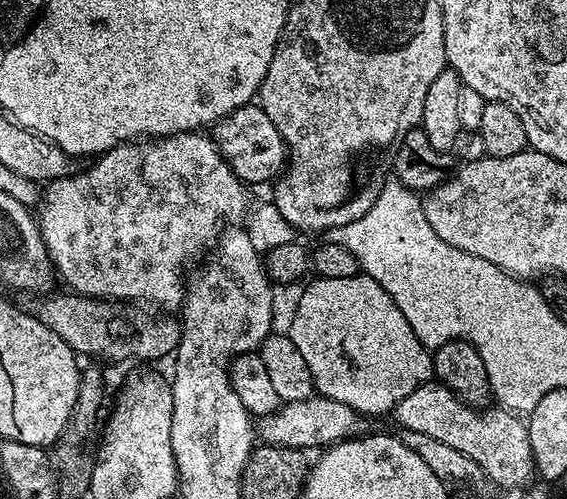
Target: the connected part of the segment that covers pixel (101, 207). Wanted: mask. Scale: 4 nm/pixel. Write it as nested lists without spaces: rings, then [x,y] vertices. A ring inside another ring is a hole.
[[[172,133],[169,137],[127,141],[100,154],[90,165],[93,166],[90,169],[83,170],[82,173],[74,171],[67,177],[60,177],[48,182],[39,197],[39,210],[41,209],[41,213],[36,214],[37,223],[41,228],[43,243],[49,252],[49,262],[53,264],[53,272],[59,278],[60,284],[62,281],[66,285],[62,285],[66,290],[76,293],[79,297],[99,297],[106,301],[140,303],[145,307],[158,305],[161,308],[158,310],[161,311],[180,310],[185,300],[187,288],[185,268],[208,245],[210,248],[214,244],[226,223],[233,223],[238,220],[233,214],[233,201],[225,201],[225,205],[229,205],[229,209],[221,209],[221,213],[213,213],[213,217],[209,217],[209,213],[205,213],[205,209],[201,209],[201,217],[197,217],[197,213],[193,213],[193,209],[189,209],[189,133]]]

